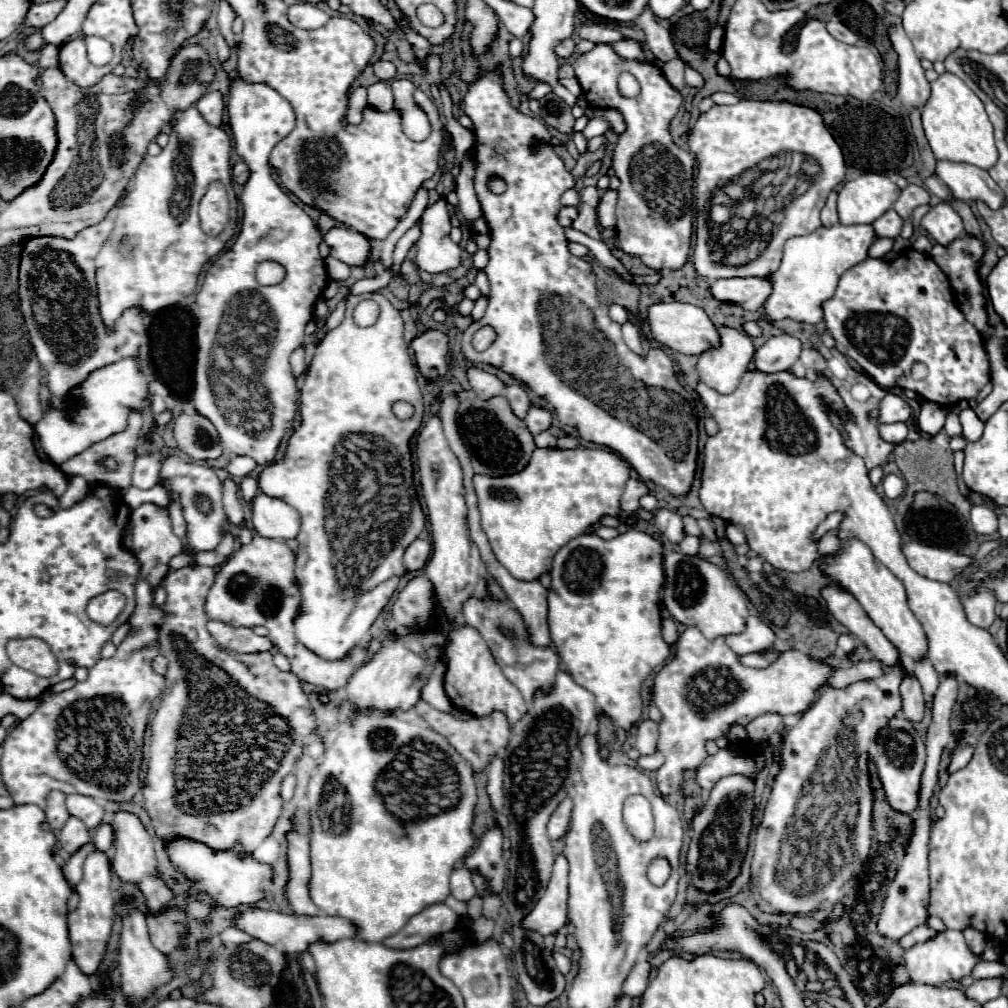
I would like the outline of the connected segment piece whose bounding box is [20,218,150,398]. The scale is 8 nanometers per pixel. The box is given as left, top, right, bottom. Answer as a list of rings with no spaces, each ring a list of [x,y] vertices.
[[[106,218],[98,226],[82,230],[82,234],[78,234],[78,238],[74,240],[34,238],[34,242],[26,242],[24,246],[20,266],[20,306],[26,320],[26,328],[30,332],[30,344],[34,346],[42,368],[48,372],[48,388],[54,398],[58,398],[58,394],[66,394],[70,386],[82,382],[82,378],[86,378],[90,370],[98,370],[110,362],[138,354],[142,342],[148,336],[150,318],[142,318],[138,310],[126,310],[126,314],[122,314],[122,318],[118,320],[118,326],[114,326],[114,332],[106,332],[106,328],[102,326],[102,318],[98,318],[94,256],[98,254],[102,242],[110,236],[112,226],[112,218]]]

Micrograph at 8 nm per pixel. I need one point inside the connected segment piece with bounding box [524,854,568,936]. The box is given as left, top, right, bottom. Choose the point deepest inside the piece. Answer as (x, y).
(551, 912)

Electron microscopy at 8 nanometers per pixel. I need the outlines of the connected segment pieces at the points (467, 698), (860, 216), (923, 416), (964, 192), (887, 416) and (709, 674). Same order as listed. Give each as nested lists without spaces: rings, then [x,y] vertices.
[[[454,626],[450,634],[452,642],[446,646],[446,676],[444,676],[444,688],[448,698],[454,706],[464,708],[472,712],[474,716],[486,716],[490,710],[506,710],[506,716],[510,718],[510,724],[518,722],[522,714],[526,714],[528,706],[526,700],[506,678],[502,678],[502,670],[494,666],[494,658],[490,658],[490,648],[486,646],[484,638],[478,634],[478,630],[470,630],[470,626]]]
[[[866,172],[838,190],[840,224],[872,224],[898,200],[900,188],[884,174]]]
[[[924,402],[920,408],[920,414],[916,418],[916,424],[918,424],[920,432],[934,436],[942,430],[944,420],[946,420],[946,408],[934,406],[934,402]]]
[[[940,160],[936,162],[934,176],[950,190],[956,200],[982,200],[994,210],[1002,206],[1002,190],[998,190],[990,174],[978,166]]]
[[[886,394],[880,404],[878,404],[878,410],[880,410],[880,422],[908,422],[910,416],[912,416],[912,410],[910,406],[906,404],[906,400],[902,400],[900,396],[894,396],[894,394]]]
[[[686,628],[682,632],[682,636],[678,638],[680,642],[680,654],[678,654],[678,644],[676,644],[676,652],[674,656],[664,664],[664,668],[656,674],[654,678],[654,704],[658,706],[658,710],[662,712],[662,720],[658,722],[658,730],[660,730],[660,738],[658,738],[658,752],[664,754],[664,764],[658,768],[656,772],[656,784],[658,790],[666,796],[672,794],[676,790],[680,790],[682,780],[684,780],[684,772],[686,770],[696,770],[702,760],[706,758],[706,750],[704,744],[708,740],[716,740],[720,736],[726,736],[730,730],[730,724],[740,724],[746,726],[750,720],[754,720],[760,714],[780,714],[780,716],[794,716],[800,714],[804,710],[810,708],[810,704],[816,698],[816,692],[820,688],[846,688],[850,684],[862,682],[862,680],[874,680],[878,676],[882,676],[886,672],[884,664],[878,658],[868,658],[868,660],[860,660],[854,662],[846,668],[834,668],[826,662],[814,660],[802,652],[784,652],[778,656],[778,660],[764,668],[764,670],[756,670],[756,668],[748,668],[742,666],[736,660],[736,654],[726,646],[724,638],[714,638],[708,640],[704,638],[704,634],[698,628]]]

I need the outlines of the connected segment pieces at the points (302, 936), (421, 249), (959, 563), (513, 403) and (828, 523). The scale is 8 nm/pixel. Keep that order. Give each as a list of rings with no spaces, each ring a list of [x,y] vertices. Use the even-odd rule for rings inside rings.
[[[248,906],[244,912],[238,912],[234,916],[234,928],[262,940],[270,946],[276,946],[282,952],[288,954],[298,954],[304,952],[314,938],[330,938],[330,942],[336,942],[338,938],[352,938],[354,936],[354,926],[342,918],[326,918],[326,916],[296,916],[296,914],[282,914],[282,912],[272,912],[272,910],[262,910],[256,906]]]
[[[440,198],[436,204],[428,206],[420,218],[422,234],[416,248],[416,264],[430,274],[448,272],[460,264],[462,248],[450,240],[450,214],[446,210],[446,200]]]
[[[902,542],[902,554],[912,570],[936,582],[952,582],[972,560],[954,550],[942,550],[918,542]]]
[[[520,384],[506,386],[504,388],[504,398],[510,402],[510,408],[518,418],[526,418],[528,410],[530,410],[530,400],[528,400],[526,390]]]
[[[834,512],[828,515],[828,517],[817,527],[812,538],[814,540],[819,540],[828,530],[837,528],[843,518],[844,516],[840,512]]]

